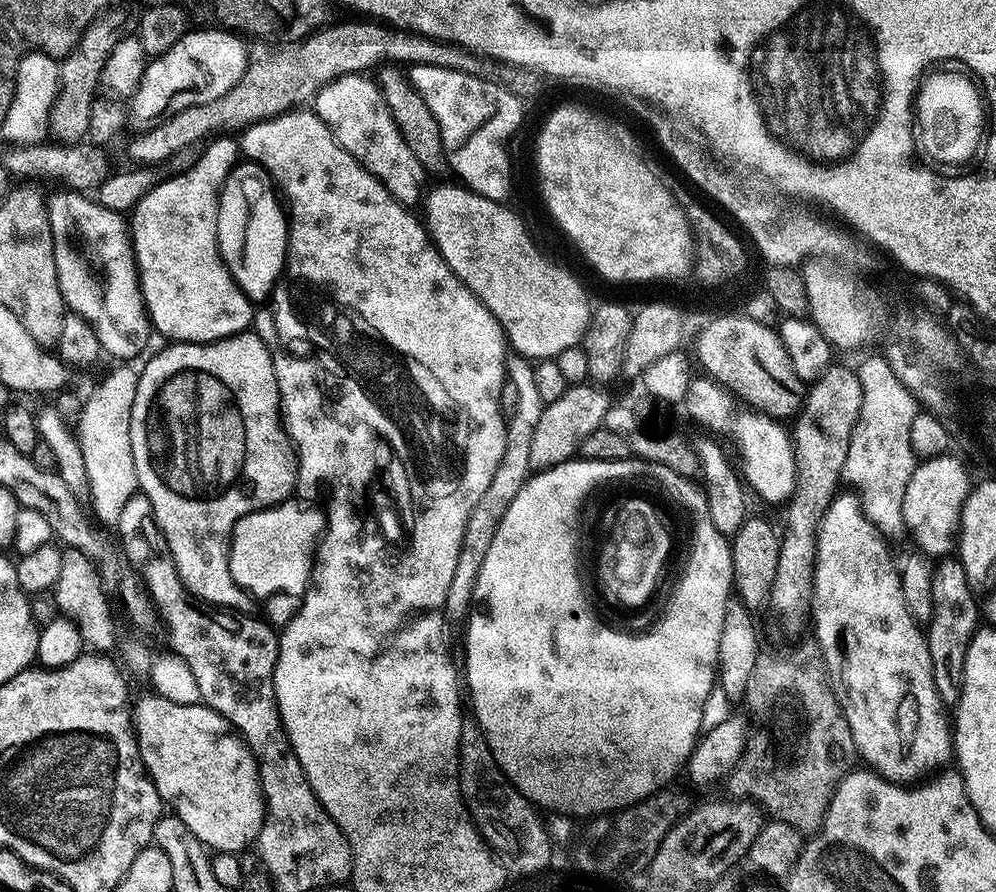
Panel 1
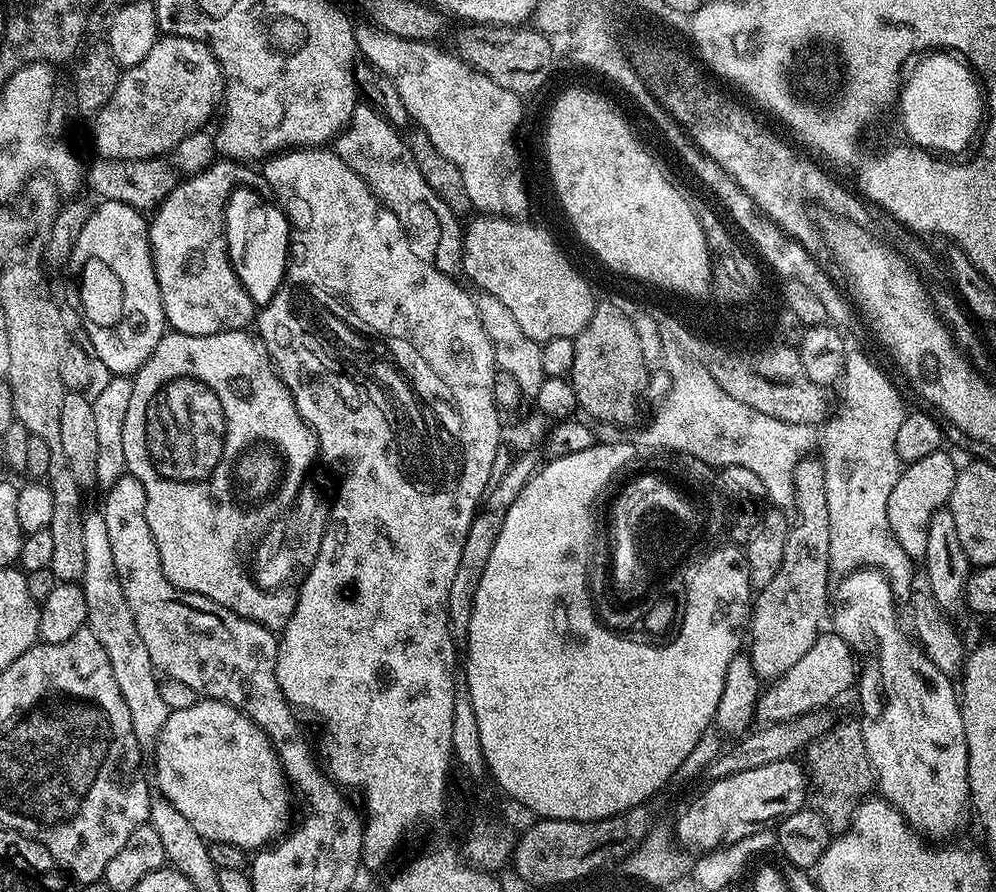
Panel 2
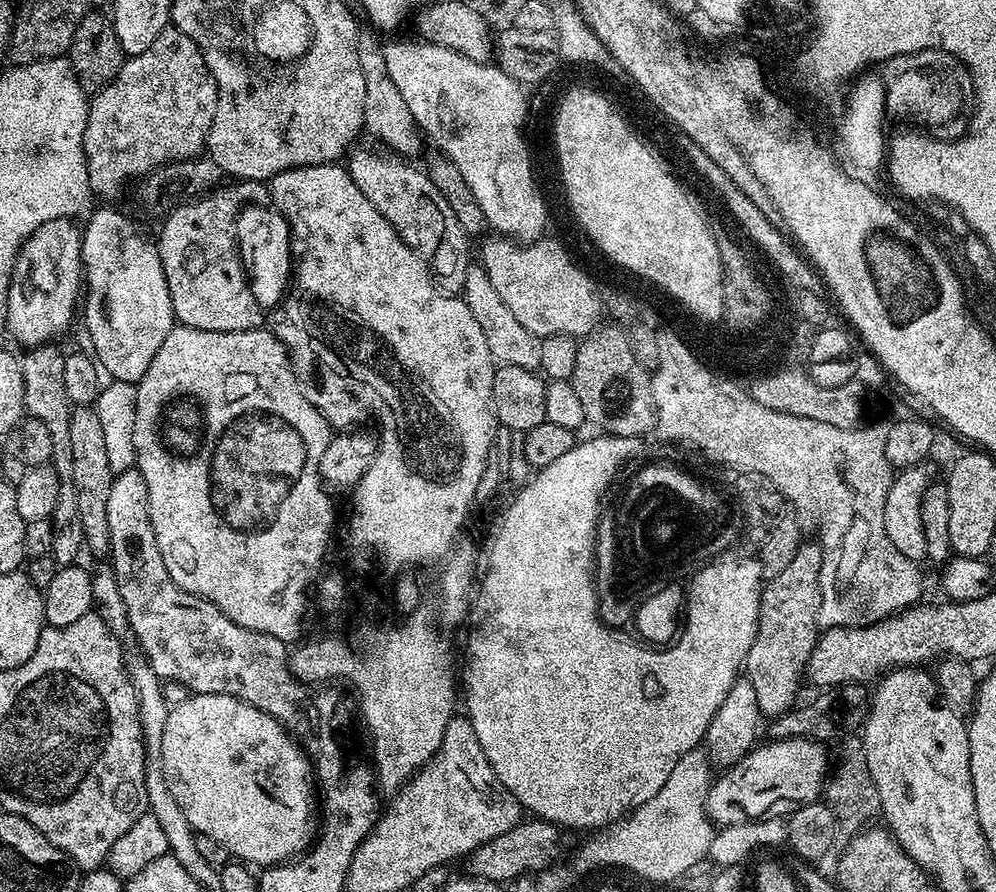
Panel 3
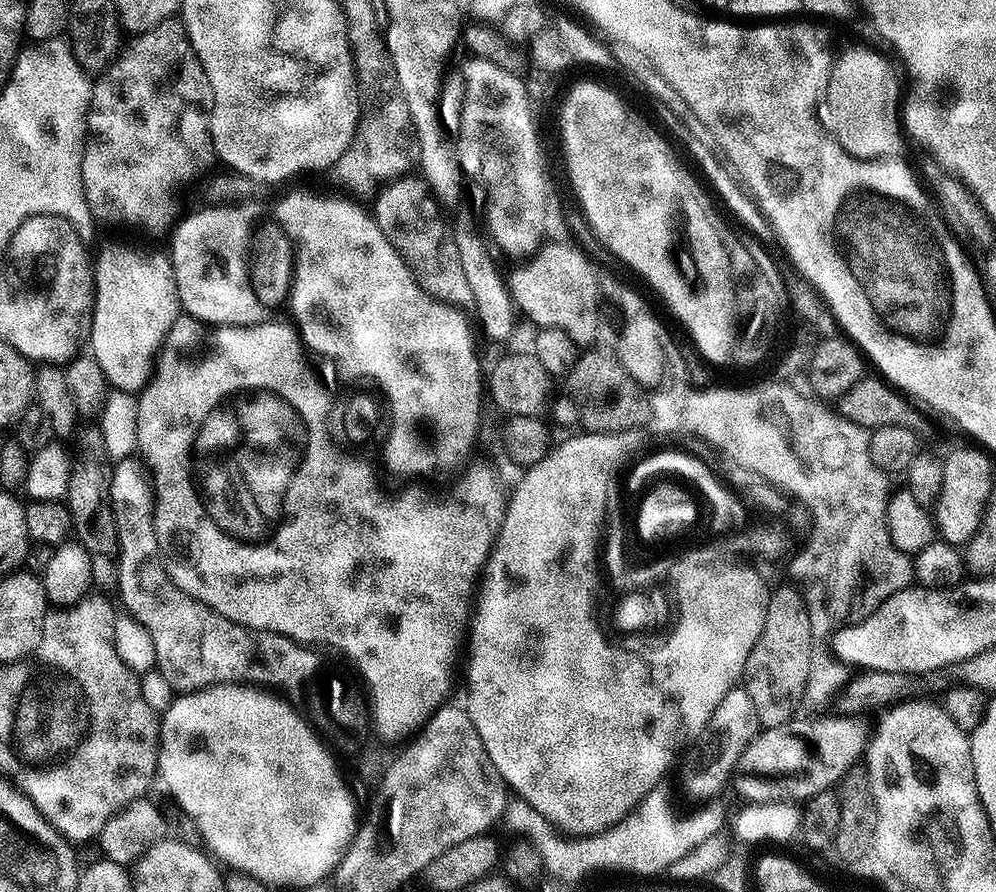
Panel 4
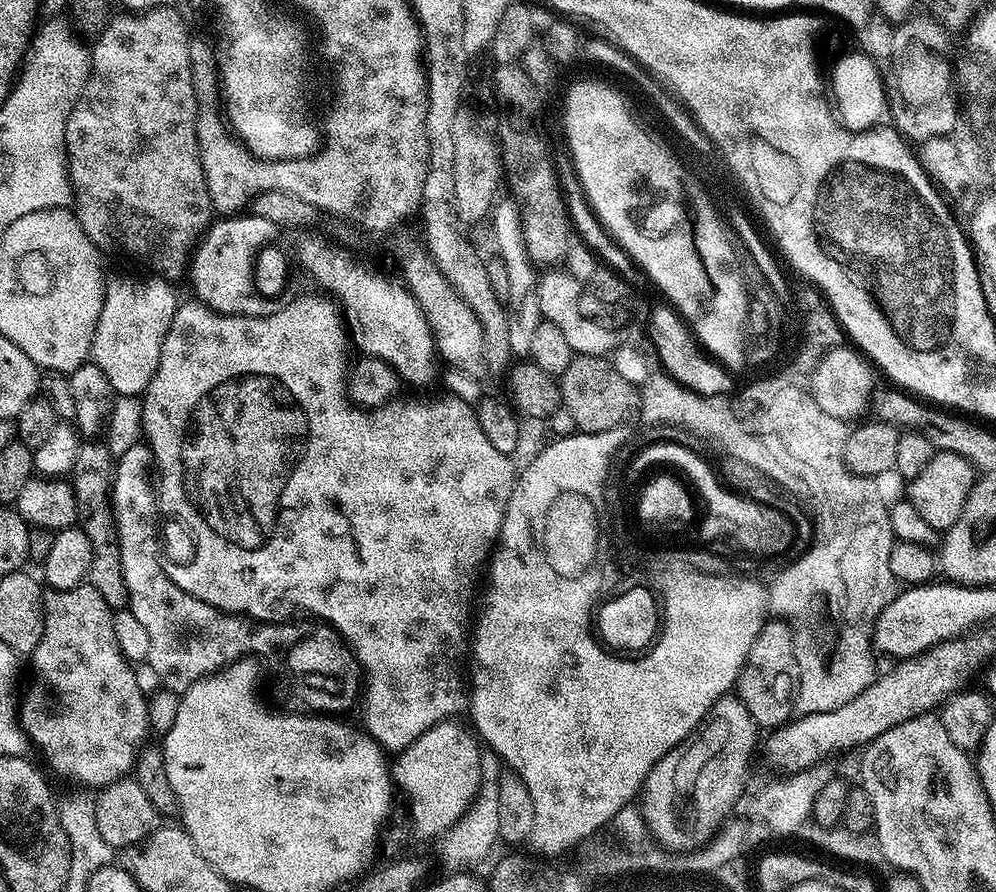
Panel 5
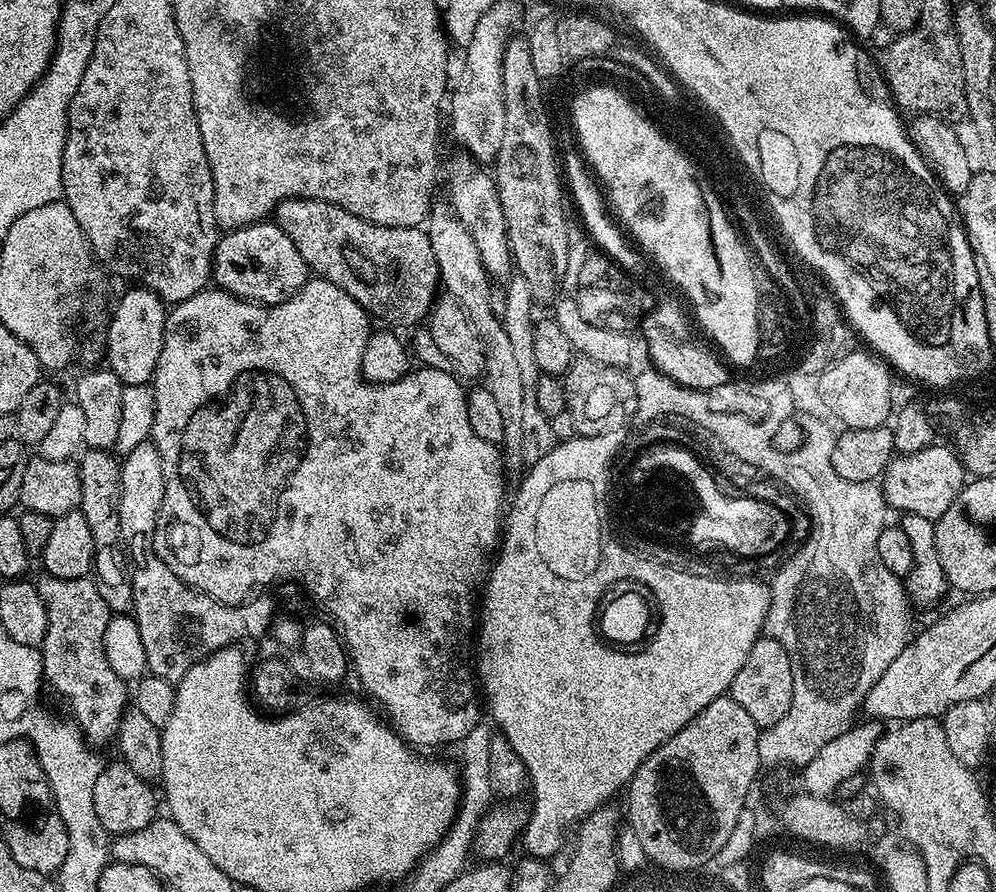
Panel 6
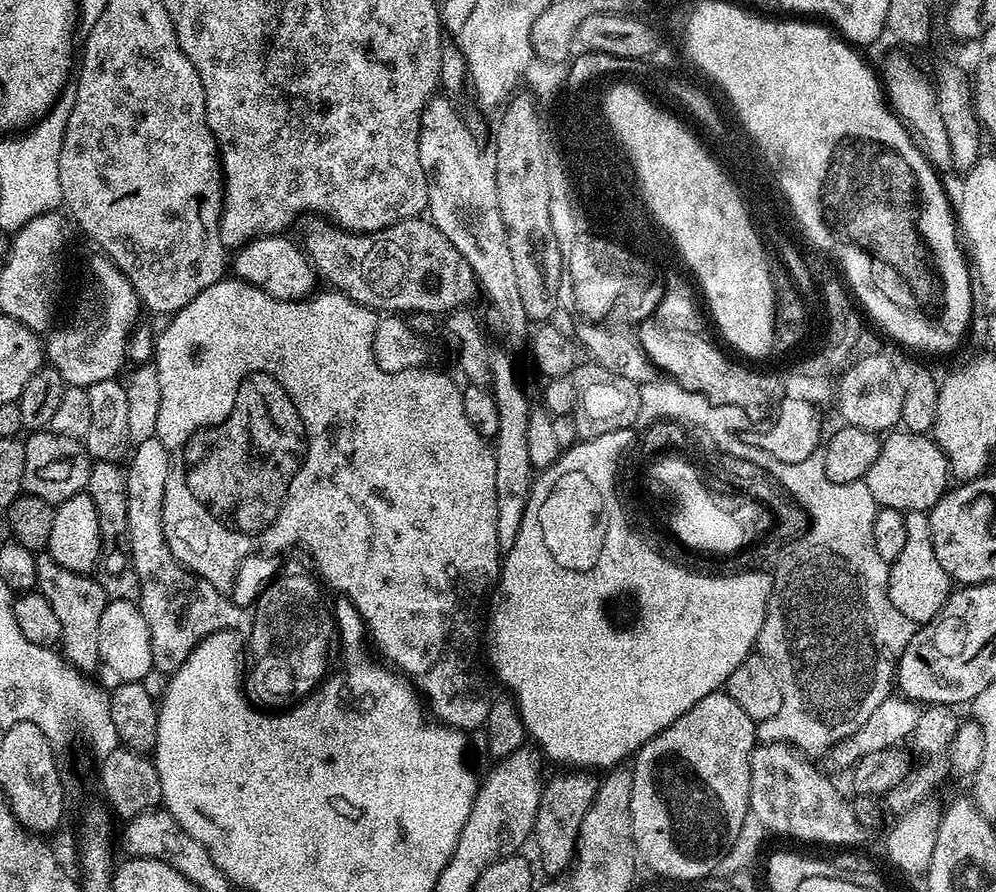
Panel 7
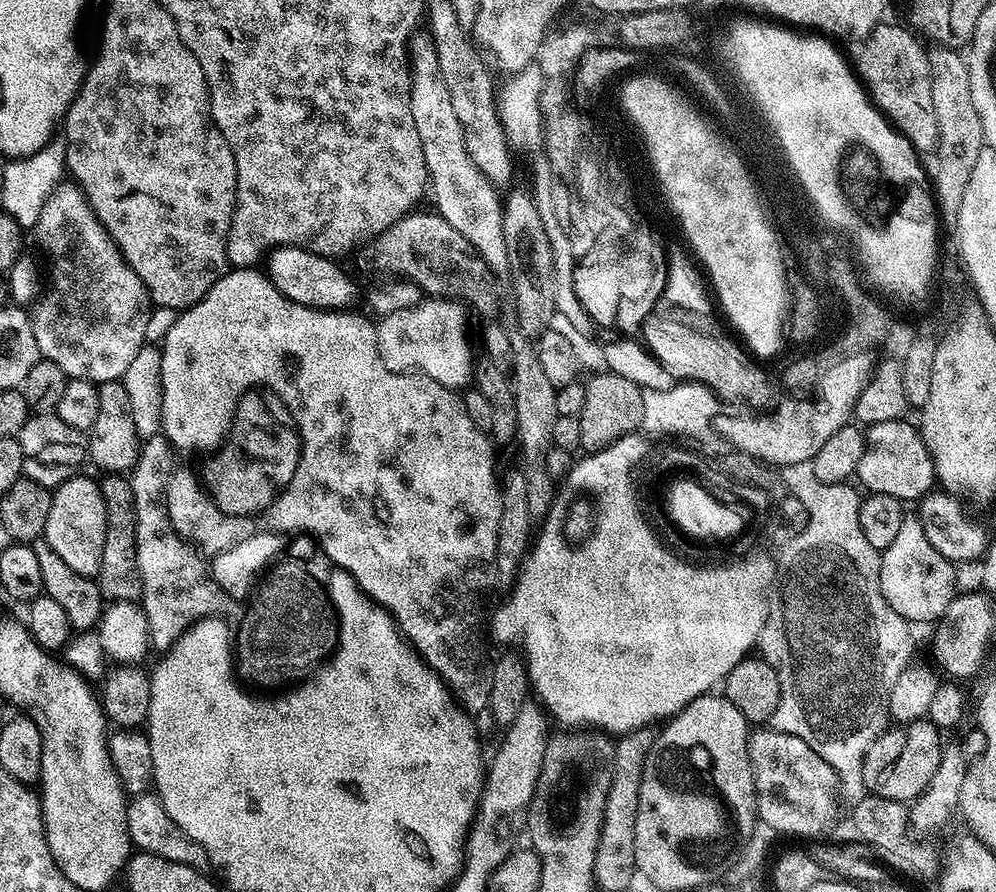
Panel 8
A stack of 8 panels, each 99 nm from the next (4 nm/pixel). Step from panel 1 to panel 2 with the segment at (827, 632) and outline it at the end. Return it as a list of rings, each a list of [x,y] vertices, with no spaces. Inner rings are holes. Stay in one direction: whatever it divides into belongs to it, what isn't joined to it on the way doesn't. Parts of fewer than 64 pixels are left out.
[[[860,568],[856,572],[847,573],[841,580],[844,581],[841,582],[840,589],[837,592],[835,589],[834,592],[835,599],[836,596],[840,599],[840,605],[837,608],[835,605],[834,608],[834,616],[836,612],[834,632],[857,649],[866,648],[870,652],[876,651],[876,660],[870,661],[865,668],[863,665],[862,671],[858,676],[858,689],[860,688],[860,717],[858,717],[858,723],[866,742],[866,754],[870,758],[872,769],[876,771],[879,795],[887,800],[888,803],[894,805],[905,820],[908,821],[908,825],[919,832],[921,837],[948,836],[951,832],[956,832],[963,826],[964,815],[970,812],[970,797],[972,794],[972,787],[968,781],[968,743],[964,733],[964,713],[961,701],[958,699],[957,689],[956,692],[952,689],[953,681],[946,674],[942,674],[942,670],[938,670],[938,666],[934,666],[934,662],[930,662],[930,658],[925,654],[919,643],[907,631],[904,633],[900,629],[900,620],[896,617],[897,601],[892,595],[892,587],[877,568]]]

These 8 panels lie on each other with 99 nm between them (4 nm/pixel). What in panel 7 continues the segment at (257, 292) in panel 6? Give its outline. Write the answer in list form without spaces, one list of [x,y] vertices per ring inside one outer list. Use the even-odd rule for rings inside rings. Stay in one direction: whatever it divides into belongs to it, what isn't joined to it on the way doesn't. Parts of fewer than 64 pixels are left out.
[[[284,234],[260,236],[251,240],[231,257],[230,272],[237,280],[245,280],[255,288],[261,288],[275,300],[302,300],[317,291],[318,273],[312,261],[305,255],[305,250]]]

